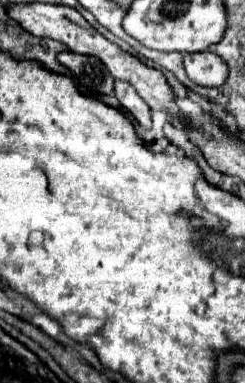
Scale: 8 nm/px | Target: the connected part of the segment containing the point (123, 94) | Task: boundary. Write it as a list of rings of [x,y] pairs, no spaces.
[[[116,80],[114,82],[114,94],[118,98],[118,102],[138,120],[138,124],[142,128],[152,128],[152,120],[150,120],[150,108],[148,104],[140,98],[140,94],[132,88],[132,84],[124,82],[124,80]]]

